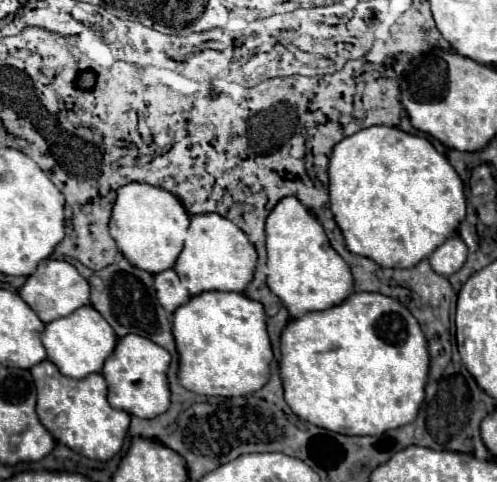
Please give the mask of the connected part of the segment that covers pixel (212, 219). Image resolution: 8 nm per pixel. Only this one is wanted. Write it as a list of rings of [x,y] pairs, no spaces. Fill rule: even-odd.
[[[192,215],[184,249],[176,259],[174,271],[186,285],[188,295],[204,291],[244,291],[252,281],[256,265],[256,249],[248,237],[222,215]]]

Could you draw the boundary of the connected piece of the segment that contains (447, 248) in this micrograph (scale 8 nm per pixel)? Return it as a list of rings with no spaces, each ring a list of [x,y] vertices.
[[[454,235],[454,237],[446,239],[446,243],[442,243],[428,257],[428,261],[430,261],[430,265],[432,265],[432,269],[436,273],[440,273],[440,275],[452,275],[452,273],[456,273],[464,265],[466,253],[468,253],[466,245],[462,243],[462,239],[458,235]]]

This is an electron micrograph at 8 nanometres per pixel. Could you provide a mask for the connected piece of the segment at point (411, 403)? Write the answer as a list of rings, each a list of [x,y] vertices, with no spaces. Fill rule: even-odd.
[[[352,293],[344,303],[334,305],[330,309],[324,311],[312,311],[306,313],[300,319],[290,319],[290,323],[286,325],[286,329],[282,331],[280,337],[280,351],[282,351],[282,359],[280,359],[280,377],[284,383],[284,399],[290,405],[290,409],[304,421],[310,421],[312,425],[324,427],[328,431],[336,431],[342,435],[382,435],[388,429],[396,429],[402,425],[408,425],[416,419],[420,403],[424,401],[424,385],[428,379],[428,343],[426,337],[418,325],[418,321],[414,319],[414,315],[396,299],[386,297],[382,293]]]

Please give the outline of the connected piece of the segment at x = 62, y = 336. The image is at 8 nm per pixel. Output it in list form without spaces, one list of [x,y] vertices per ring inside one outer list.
[[[84,305],[66,317],[58,317],[58,319],[46,323],[46,327],[42,331],[42,345],[48,351],[48,359],[64,375],[68,375],[72,379],[84,379],[90,373],[100,373],[104,361],[114,351],[116,341],[118,341],[118,337],[114,335],[114,329],[90,305]]]

